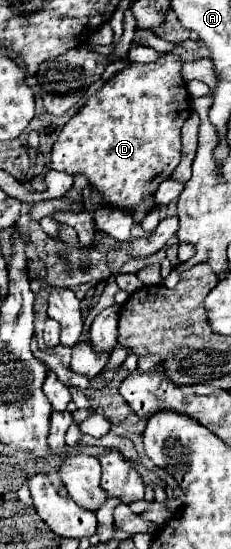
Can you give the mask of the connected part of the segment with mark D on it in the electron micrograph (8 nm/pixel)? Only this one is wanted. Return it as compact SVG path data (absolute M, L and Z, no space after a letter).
M163 53L155 63L129 63L111 77L87 105L65 125L51 151L51 167L65 173L83 173L91 187L103 191L105 207L121 207L133 211L143 199L151 197L157 187L171 177L181 159L181 125L191 113L191 95L181 79L181 61L173 53Z

